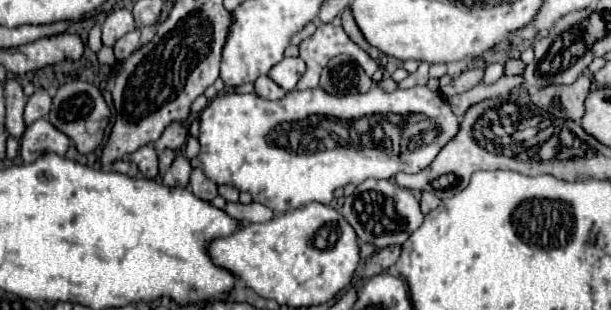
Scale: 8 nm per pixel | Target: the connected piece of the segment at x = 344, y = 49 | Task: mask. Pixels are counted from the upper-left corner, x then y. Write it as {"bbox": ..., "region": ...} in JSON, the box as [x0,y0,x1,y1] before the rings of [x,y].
{"bbox":[298,23,378,89],"region":[[[320,23],[316,31],[300,43],[300,57],[306,61],[306,73],[298,81],[298,89],[316,87],[322,67],[338,55],[354,57],[370,77],[378,69],[378,63],[362,47],[358,47],[342,27]]]}

